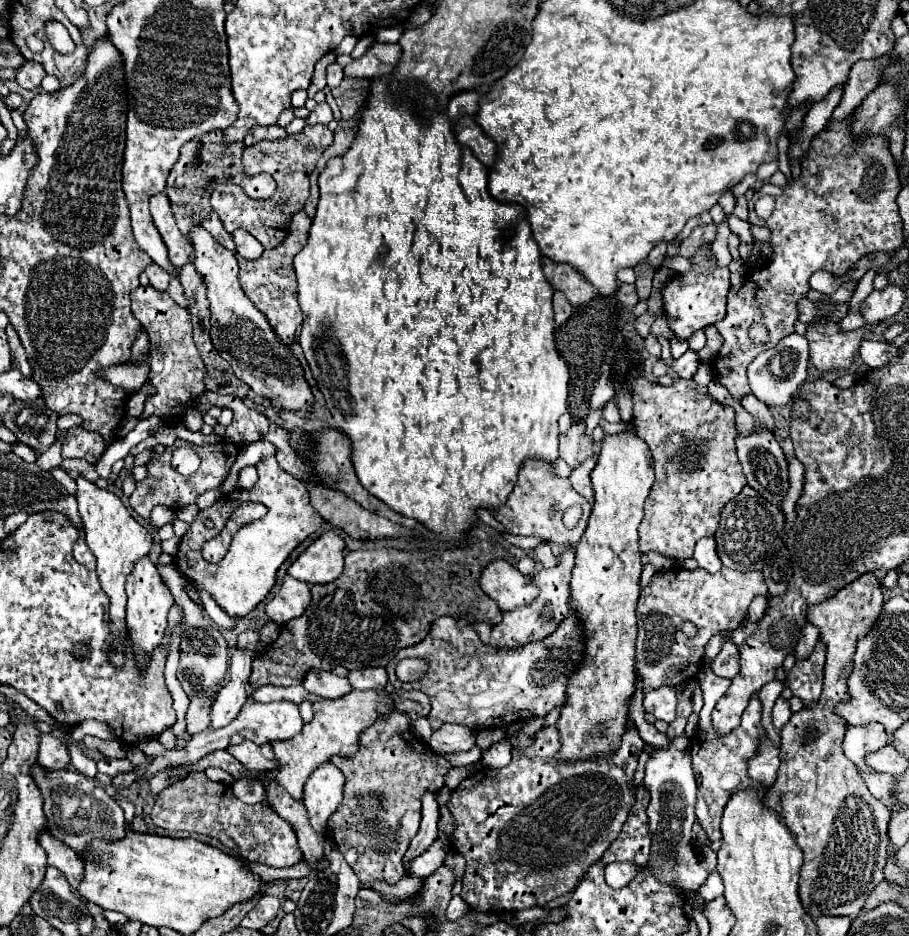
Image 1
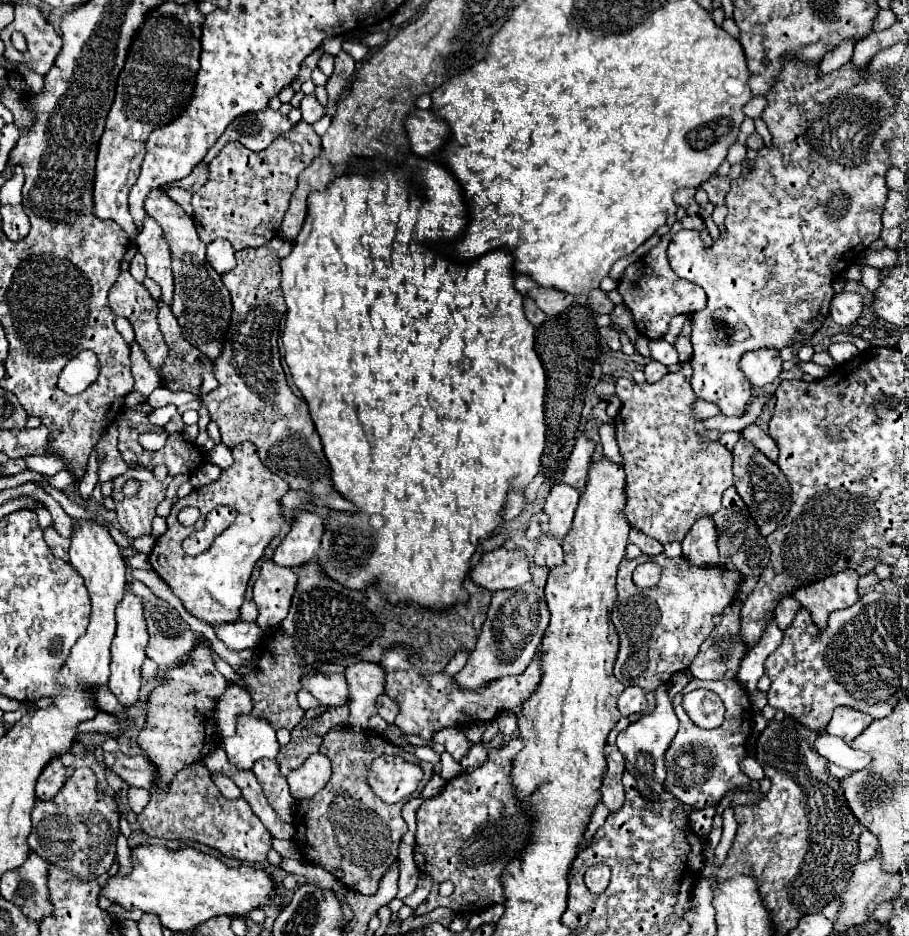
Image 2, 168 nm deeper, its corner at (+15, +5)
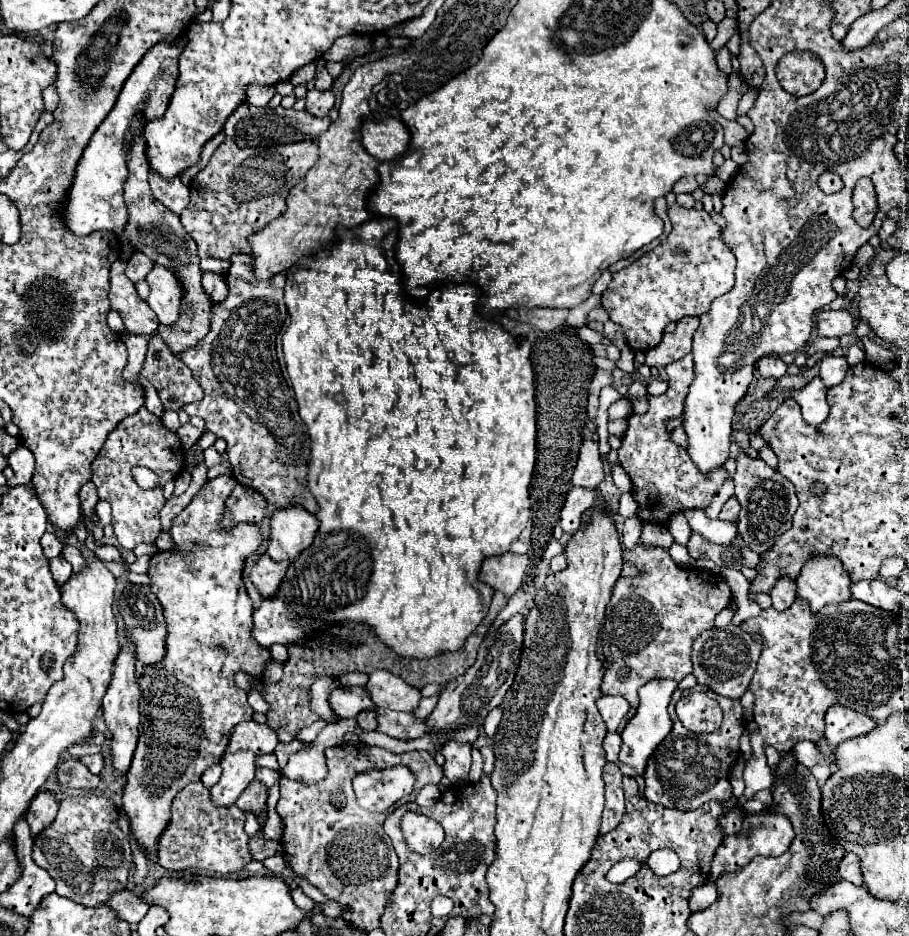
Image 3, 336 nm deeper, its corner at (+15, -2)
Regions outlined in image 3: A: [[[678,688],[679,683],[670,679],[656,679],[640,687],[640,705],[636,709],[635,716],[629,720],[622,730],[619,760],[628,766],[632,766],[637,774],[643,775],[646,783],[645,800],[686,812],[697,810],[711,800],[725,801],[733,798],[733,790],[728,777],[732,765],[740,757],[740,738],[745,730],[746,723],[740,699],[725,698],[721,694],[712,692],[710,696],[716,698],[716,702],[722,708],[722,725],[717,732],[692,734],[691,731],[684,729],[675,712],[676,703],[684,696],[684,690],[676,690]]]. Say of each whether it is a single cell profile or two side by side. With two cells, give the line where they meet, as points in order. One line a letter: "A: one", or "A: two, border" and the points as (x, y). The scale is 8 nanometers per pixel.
A: two, border (675, 689), (666, 708), (672, 722), (671, 731), (655, 748), (647, 762), (643, 775)

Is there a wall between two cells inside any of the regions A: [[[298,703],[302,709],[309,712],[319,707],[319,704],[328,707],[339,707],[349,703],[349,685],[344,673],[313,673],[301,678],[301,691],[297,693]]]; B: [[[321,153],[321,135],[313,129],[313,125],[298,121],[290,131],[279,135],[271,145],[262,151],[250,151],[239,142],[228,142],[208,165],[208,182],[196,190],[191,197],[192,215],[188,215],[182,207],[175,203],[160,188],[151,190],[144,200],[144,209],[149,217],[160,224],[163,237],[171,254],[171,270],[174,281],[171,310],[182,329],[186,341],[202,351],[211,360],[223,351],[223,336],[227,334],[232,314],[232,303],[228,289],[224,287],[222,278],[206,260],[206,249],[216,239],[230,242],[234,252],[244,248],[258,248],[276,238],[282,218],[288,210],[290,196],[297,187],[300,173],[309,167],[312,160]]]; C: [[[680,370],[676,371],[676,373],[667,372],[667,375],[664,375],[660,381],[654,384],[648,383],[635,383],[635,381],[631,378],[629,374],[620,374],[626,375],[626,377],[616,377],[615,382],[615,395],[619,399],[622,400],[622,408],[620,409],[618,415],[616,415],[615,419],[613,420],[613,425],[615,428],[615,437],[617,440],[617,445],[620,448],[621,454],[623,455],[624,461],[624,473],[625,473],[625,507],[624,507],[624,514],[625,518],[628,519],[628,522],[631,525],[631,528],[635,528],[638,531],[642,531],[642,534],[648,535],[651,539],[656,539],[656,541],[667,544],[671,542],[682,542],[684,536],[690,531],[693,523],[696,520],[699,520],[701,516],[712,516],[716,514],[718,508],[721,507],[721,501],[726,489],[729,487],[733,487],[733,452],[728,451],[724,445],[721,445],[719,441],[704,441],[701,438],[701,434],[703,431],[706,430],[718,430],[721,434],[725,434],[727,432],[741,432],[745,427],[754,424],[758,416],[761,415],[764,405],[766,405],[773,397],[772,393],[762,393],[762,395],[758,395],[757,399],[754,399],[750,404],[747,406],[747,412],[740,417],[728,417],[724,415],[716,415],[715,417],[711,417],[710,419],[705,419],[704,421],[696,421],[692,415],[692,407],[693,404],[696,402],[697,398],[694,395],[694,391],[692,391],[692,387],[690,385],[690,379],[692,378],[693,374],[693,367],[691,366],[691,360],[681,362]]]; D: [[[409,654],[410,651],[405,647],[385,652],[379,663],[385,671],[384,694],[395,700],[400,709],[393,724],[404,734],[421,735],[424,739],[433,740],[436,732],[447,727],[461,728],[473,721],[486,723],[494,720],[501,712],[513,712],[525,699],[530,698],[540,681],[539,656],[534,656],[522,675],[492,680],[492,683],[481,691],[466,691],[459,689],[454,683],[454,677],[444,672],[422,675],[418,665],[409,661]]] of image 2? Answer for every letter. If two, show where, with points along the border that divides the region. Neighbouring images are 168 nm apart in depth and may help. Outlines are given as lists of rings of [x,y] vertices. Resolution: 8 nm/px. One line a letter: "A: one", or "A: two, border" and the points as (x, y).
A: two, border (301, 688), (304, 687), (320, 703)
B: two, border (191, 215), (195, 231), (206, 246)
C: one
D: one

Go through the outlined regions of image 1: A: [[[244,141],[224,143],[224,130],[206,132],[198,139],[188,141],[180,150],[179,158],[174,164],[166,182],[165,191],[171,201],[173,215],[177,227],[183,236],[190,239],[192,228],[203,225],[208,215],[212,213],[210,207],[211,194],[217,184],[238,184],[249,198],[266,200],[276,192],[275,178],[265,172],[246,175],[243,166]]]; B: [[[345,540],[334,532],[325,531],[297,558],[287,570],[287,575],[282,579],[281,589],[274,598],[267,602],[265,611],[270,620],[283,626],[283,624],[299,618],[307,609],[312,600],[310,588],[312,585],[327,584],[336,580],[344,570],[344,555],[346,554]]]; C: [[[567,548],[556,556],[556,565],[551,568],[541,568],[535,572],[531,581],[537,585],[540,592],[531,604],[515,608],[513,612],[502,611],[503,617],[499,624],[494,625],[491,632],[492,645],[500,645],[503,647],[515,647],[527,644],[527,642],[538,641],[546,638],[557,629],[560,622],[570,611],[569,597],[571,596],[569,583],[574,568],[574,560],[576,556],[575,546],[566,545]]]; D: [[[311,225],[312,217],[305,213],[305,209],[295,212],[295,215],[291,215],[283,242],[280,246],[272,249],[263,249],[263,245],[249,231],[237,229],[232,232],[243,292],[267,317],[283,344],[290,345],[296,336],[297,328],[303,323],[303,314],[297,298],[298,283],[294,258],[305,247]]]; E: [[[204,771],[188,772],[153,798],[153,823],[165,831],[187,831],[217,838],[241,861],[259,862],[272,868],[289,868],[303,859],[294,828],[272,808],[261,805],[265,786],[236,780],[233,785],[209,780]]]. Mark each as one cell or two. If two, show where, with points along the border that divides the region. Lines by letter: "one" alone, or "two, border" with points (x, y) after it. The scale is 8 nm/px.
A: one
B: two, border (287, 573), (299, 579), (311, 585)
C: one
D: two, border (264, 249), (262, 254), (256, 259), (246, 259), (239, 254), (237, 255)
E: two, border (232, 785), (232, 791), (240, 799), (250, 804), (259, 803)

